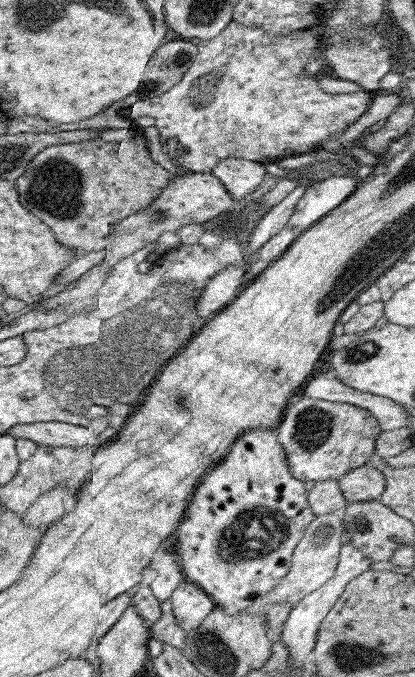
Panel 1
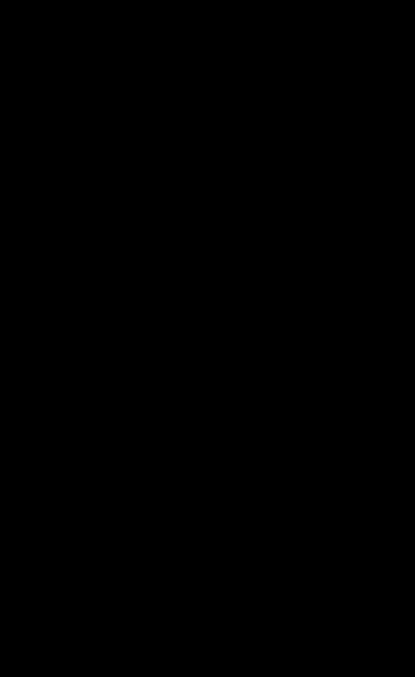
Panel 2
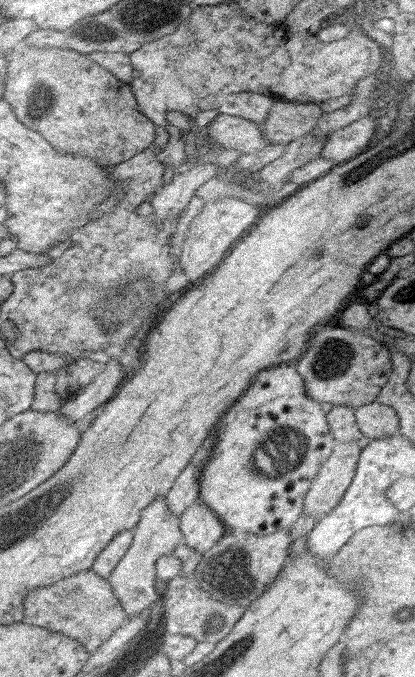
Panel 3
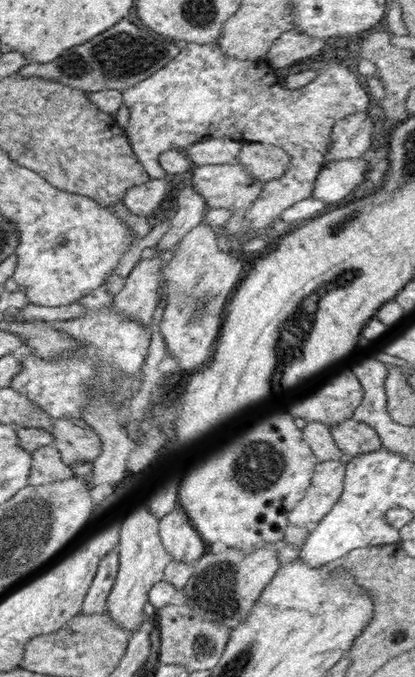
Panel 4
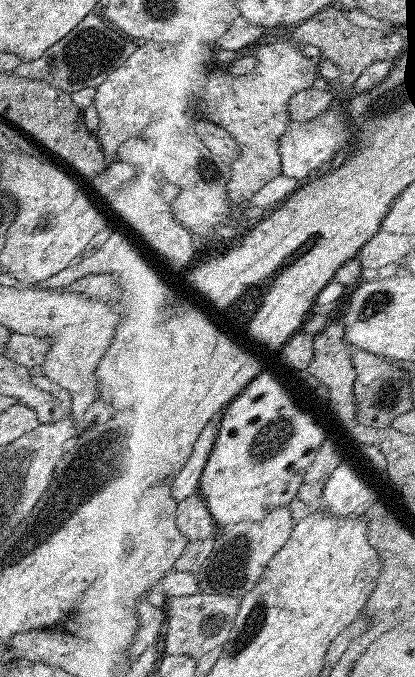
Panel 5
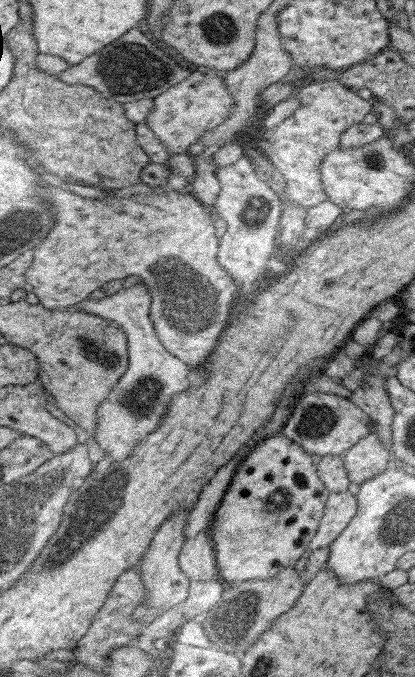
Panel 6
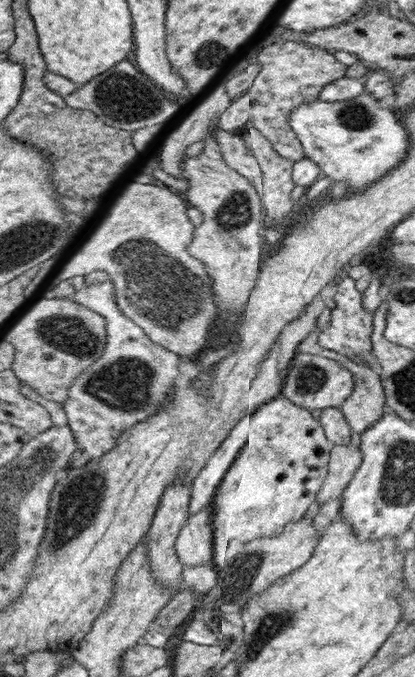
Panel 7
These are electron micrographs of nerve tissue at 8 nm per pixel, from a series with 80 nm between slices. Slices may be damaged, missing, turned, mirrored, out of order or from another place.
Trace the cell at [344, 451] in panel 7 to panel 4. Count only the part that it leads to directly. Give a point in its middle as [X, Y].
[326, 485]

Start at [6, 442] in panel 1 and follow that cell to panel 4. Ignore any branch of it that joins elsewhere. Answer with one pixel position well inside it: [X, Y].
[7, 466]

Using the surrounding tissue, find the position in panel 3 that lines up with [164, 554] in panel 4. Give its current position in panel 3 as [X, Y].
[184, 532]

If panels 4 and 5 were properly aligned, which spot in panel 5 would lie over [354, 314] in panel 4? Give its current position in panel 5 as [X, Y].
[312, 282]

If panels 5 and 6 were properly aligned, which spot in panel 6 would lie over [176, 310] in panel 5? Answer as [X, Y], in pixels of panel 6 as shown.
[182, 380]

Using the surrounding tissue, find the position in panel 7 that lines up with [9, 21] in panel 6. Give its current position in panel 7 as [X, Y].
[10, 41]

